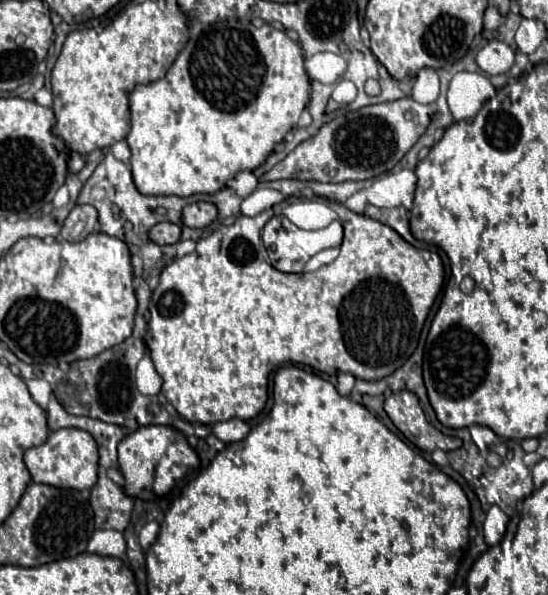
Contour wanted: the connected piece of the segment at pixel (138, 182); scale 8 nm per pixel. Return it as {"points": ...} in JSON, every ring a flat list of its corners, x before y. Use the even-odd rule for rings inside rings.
{"points":[[218,21,214,25,206,25,200,35,194,35,188,45,182,49,182,53,176,57,174,65,166,71,166,75,154,83,148,85,138,85,130,93,130,113,132,113,132,125,130,133,126,137,132,157,130,157,130,167,132,167,132,179,136,189,144,195,178,195,178,197,190,197,194,193,216,193,220,191,228,179,232,179,238,171,254,171,258,165,266,161,266,157,272,153,276,143,284,141,284,135,294,127,294,115,296,121,300,119,300,113,308,105,310,99,310,79,304,69,304,57,302,49,296,41,292,41,284,31,264,23,262,27,254,27,250,21]]}

